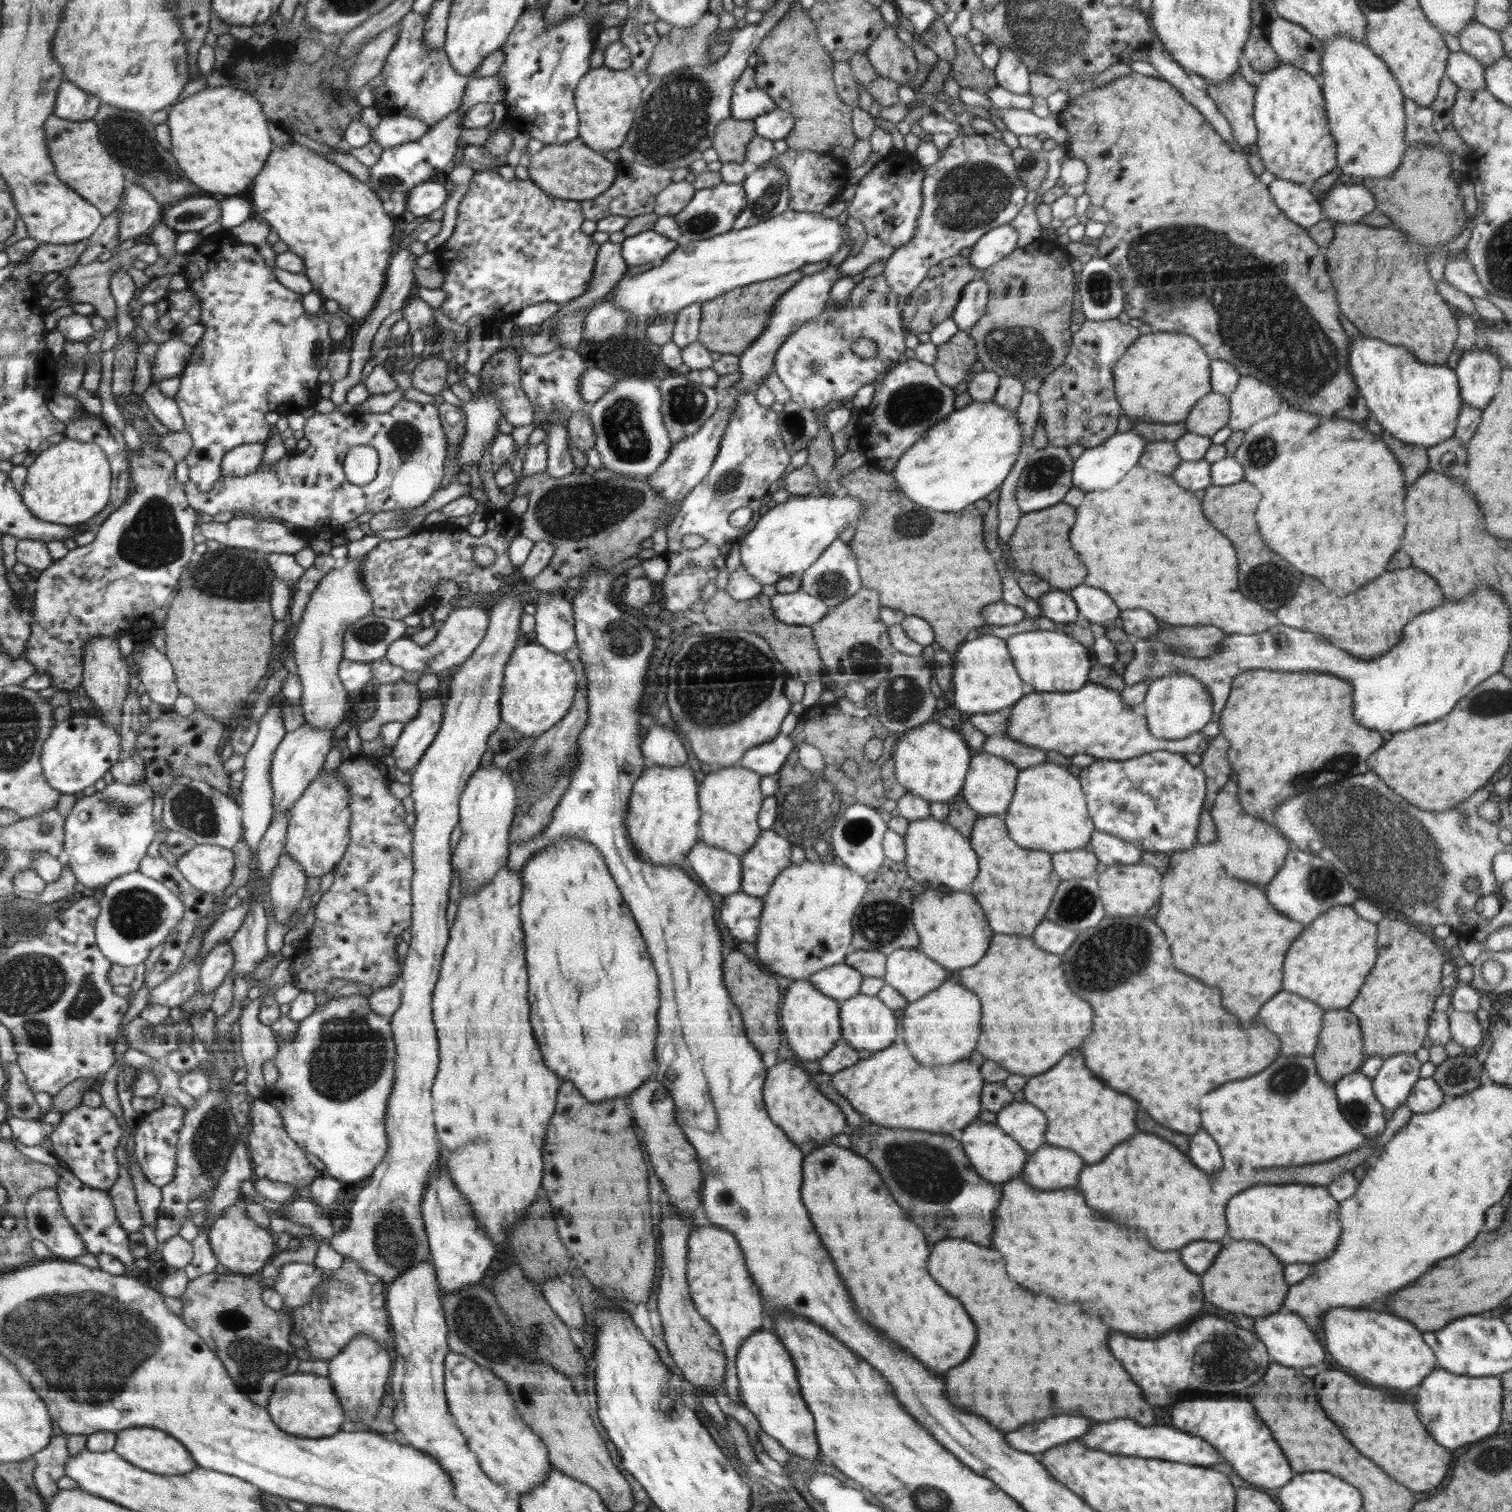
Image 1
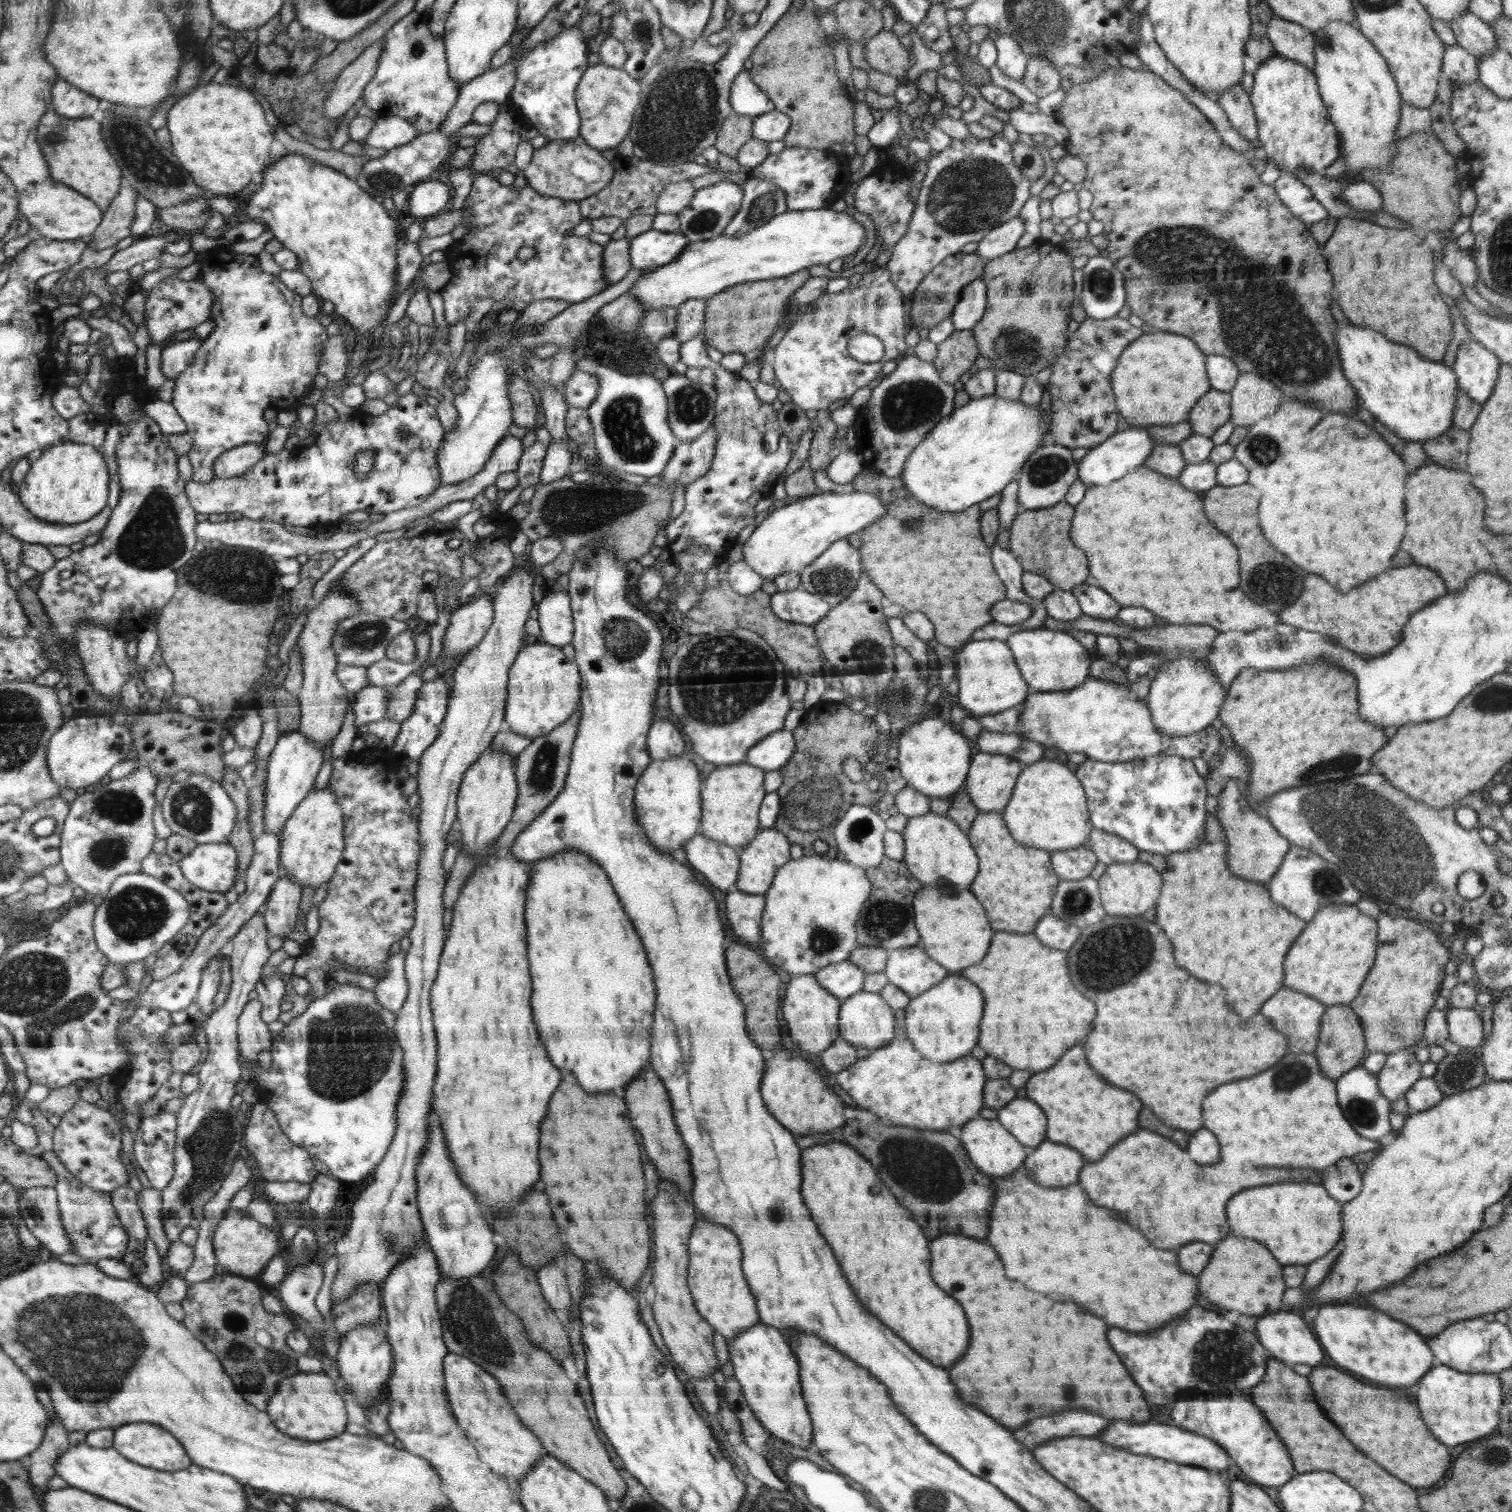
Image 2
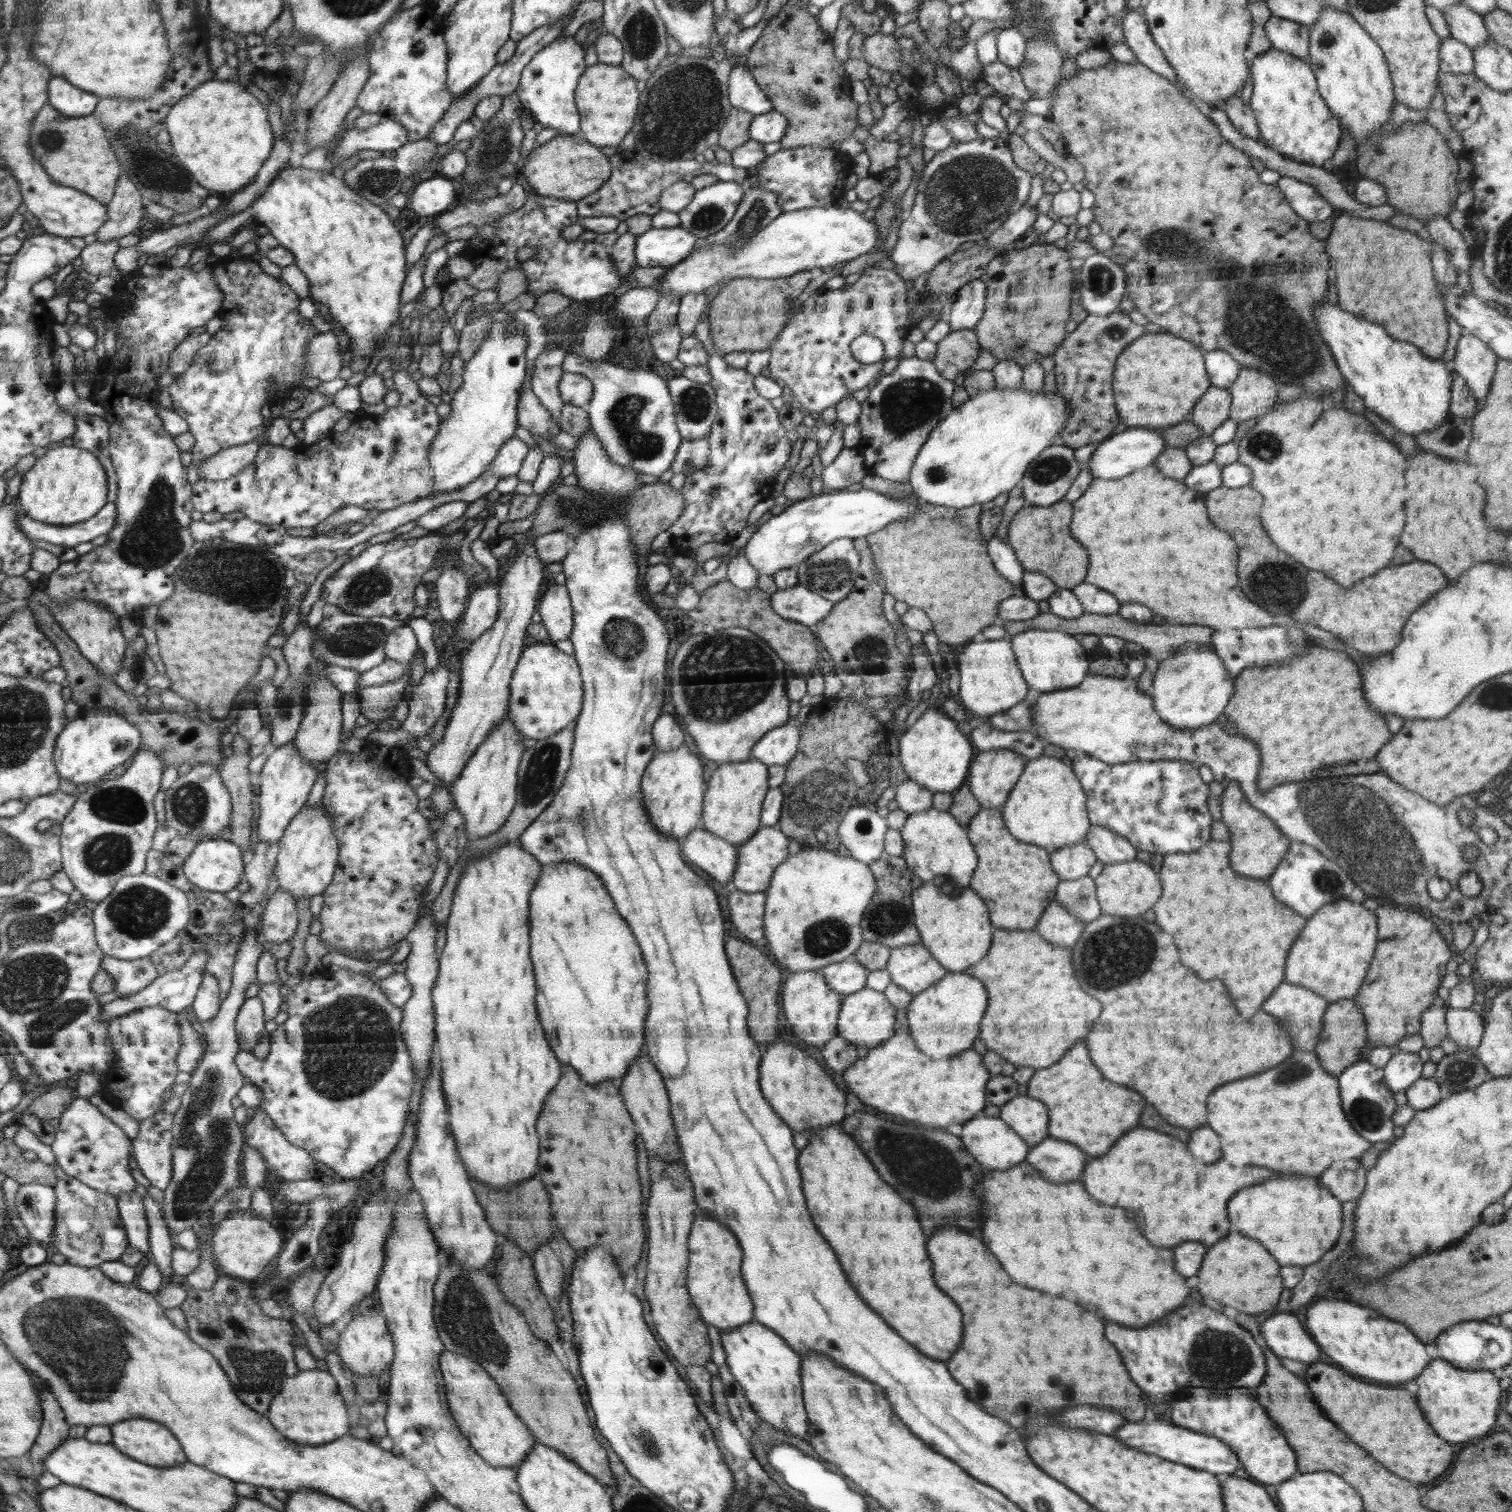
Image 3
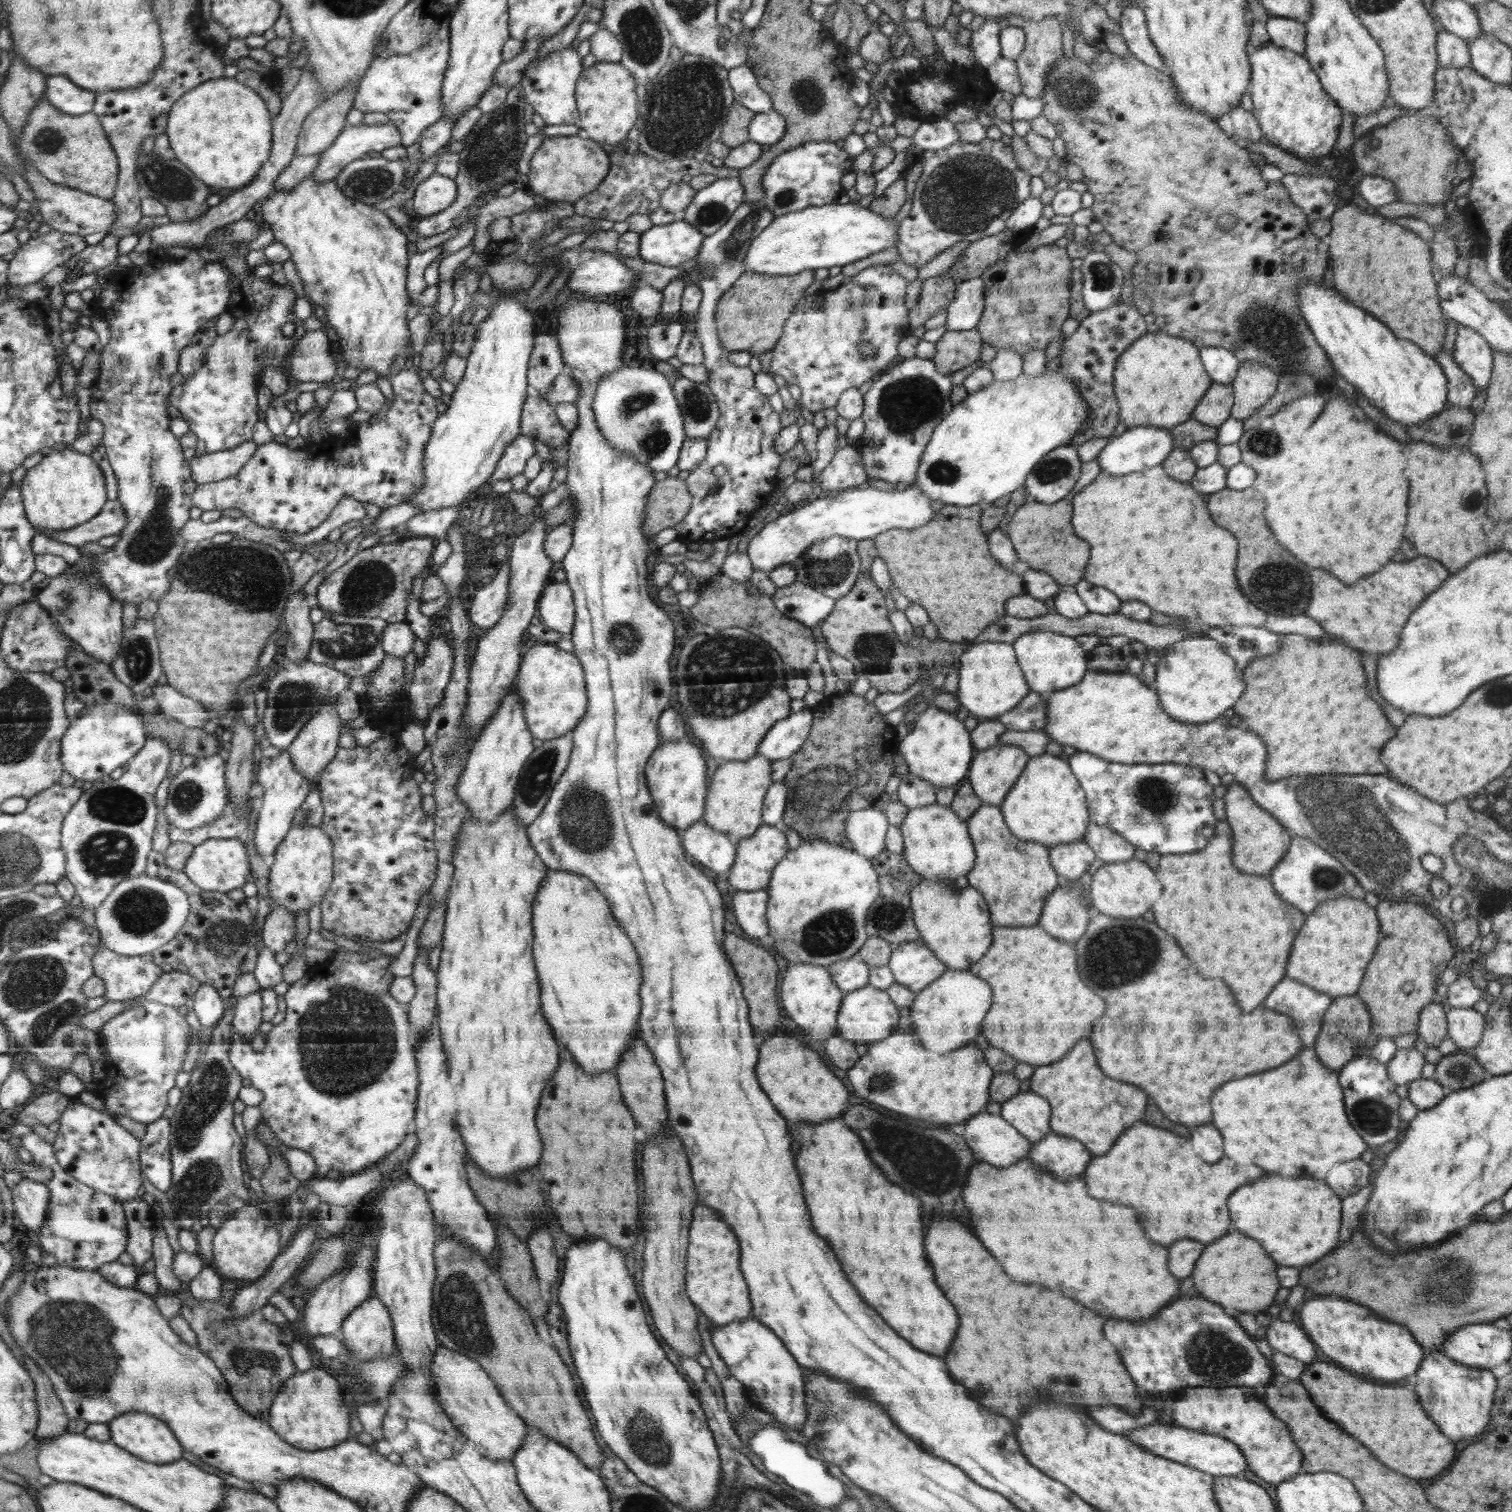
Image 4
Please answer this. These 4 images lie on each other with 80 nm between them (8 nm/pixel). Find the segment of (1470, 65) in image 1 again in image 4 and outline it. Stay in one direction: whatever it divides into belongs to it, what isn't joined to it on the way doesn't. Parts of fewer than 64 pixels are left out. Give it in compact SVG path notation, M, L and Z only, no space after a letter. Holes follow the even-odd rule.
M1438 31L1436 50L1437 62L1441 66L1454 66L1456 68L1470 66L1471 58L1467 41L1451 32Z

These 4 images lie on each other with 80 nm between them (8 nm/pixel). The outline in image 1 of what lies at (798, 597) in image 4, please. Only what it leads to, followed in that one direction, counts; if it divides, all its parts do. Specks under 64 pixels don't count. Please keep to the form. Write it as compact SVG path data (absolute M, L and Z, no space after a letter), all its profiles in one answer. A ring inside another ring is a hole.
M802 590L791 594L776 594L772 597L772 606L776 619L788 625L811 627L816 622L823 621L830 612L822 599Z

